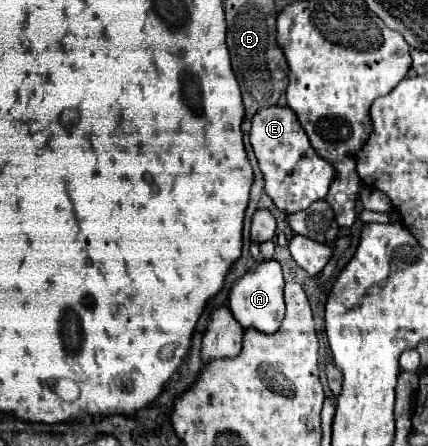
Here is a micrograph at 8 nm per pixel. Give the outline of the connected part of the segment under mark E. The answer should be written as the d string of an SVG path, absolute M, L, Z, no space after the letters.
M287 106L261 108L253 116L249 142L259 162L259 170L263 172L265 192L275 202L275 206L287 214L305 210L313 202L323 200L331 182L337 178L333 164L313 150L305 130L297 122L297 116Z

